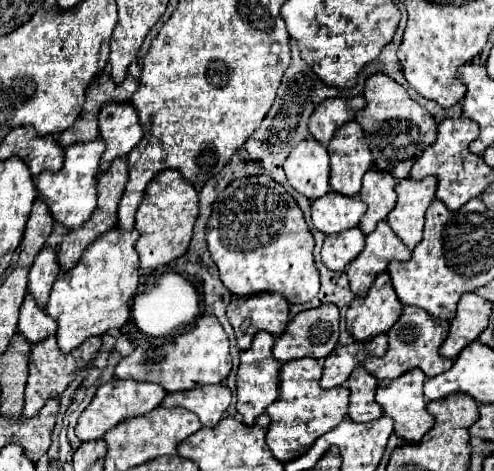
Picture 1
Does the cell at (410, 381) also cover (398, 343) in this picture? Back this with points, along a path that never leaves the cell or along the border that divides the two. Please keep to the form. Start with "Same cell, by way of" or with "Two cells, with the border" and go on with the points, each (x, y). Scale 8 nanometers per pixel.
Two cells, with the border (378, 381), (394, 380), (415, 368), (420, 368), (420, 371), (423, 371), (424, 375), (427, 375), (428, 378)

